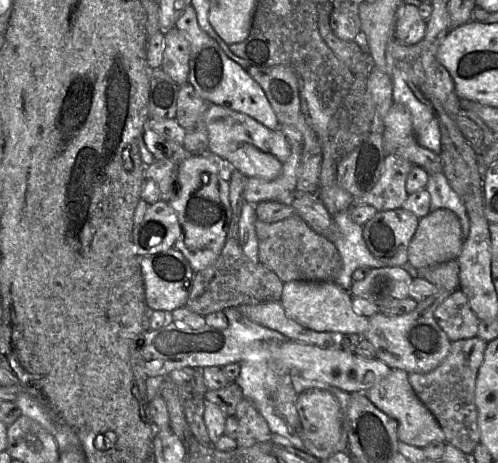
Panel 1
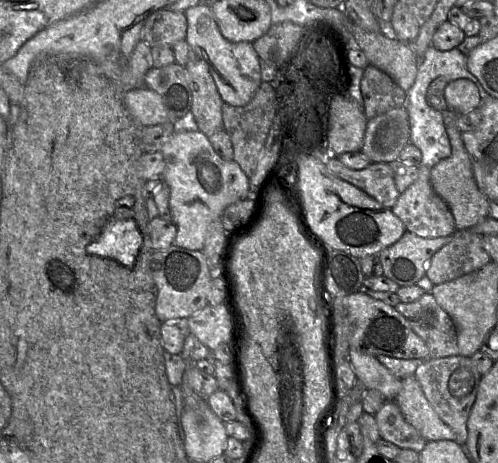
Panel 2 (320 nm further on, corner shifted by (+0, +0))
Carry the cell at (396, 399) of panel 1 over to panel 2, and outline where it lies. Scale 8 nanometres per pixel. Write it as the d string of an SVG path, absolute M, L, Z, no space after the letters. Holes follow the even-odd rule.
M413 376L402 379L402 388L394 399L406 421L427 440L455 441L455 433L445 424L426 399L424 392Z

